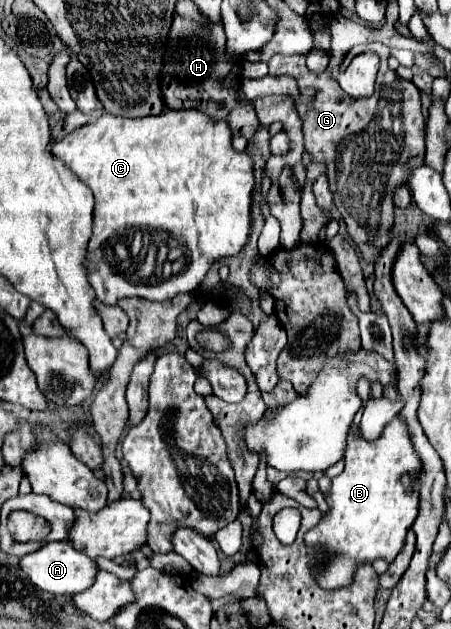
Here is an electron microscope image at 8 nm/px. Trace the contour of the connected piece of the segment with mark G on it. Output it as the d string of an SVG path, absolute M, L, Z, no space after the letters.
M277 55L277 57L271 57L271 59L267 61L267 65L269 65L269 73L271 73L271 75L289 73L289 75L293 75L293 77L297 79L297 83L299 83L299 87L301 87L301 95L295 97L295 107L297 107L299 117L303 119L305 149L313 155L313 161L323 161L323 163L327 165L327 177L329 177L333 201L335 201L335 205L337 205L337 209L339 209L339 213L341 213L341 217L343 217L343 223L345 223L345 227L347 227L347 233L349 233L349 237L353 239L355 247L359 247L361 257L363 257L367 263L375 263L375 261L379 259L381 251L383 251L383 249L387 247L387 243L389 243L389 233L391 233L393 217L395 217L395 215L393 215L393 207L395 207L395 205L393 205L393 193L395 193L395 189L397 189L399 185L407 185L409 173L411 173L417 165L423 165L423 157L425 157L425 121L423 121L423 113L421 113L421 95L419 95L417 87L415 87L411 81L403 81L403 79L395 77L391 83L377 87L375 93L373 93L371 97L367 97L367 99L353 99L353 97L349 97L339 85L333 85L335 81L329 77L327 71L321 73L321 75L309 73L309 69L305 67L305 57L285 57L285 55Z

